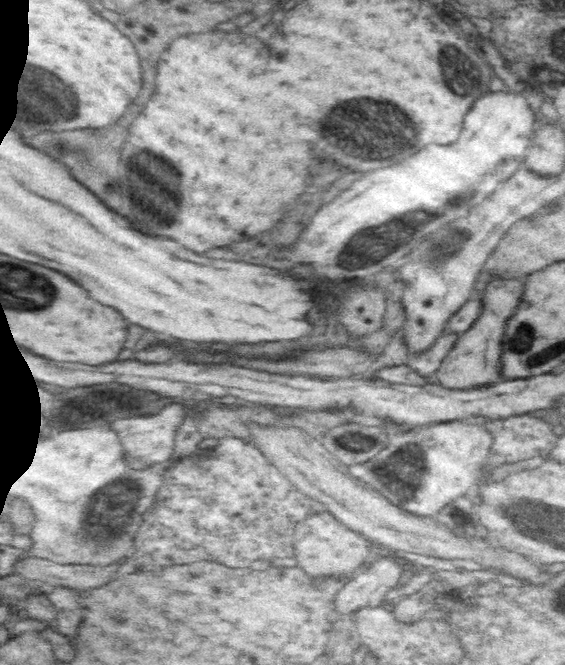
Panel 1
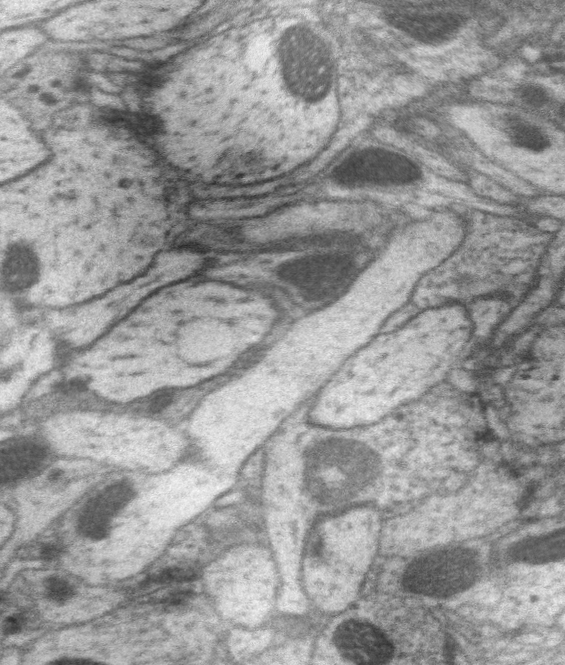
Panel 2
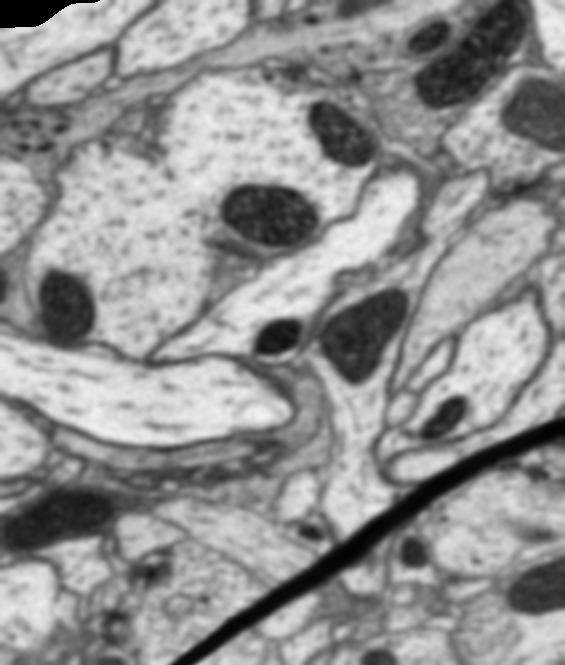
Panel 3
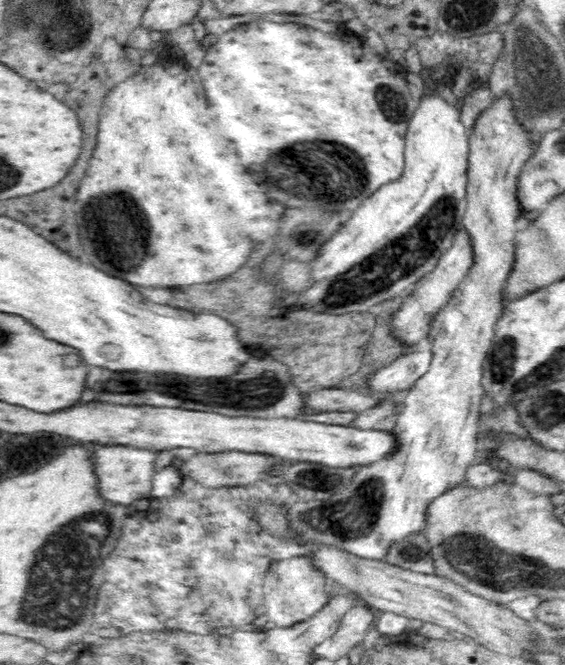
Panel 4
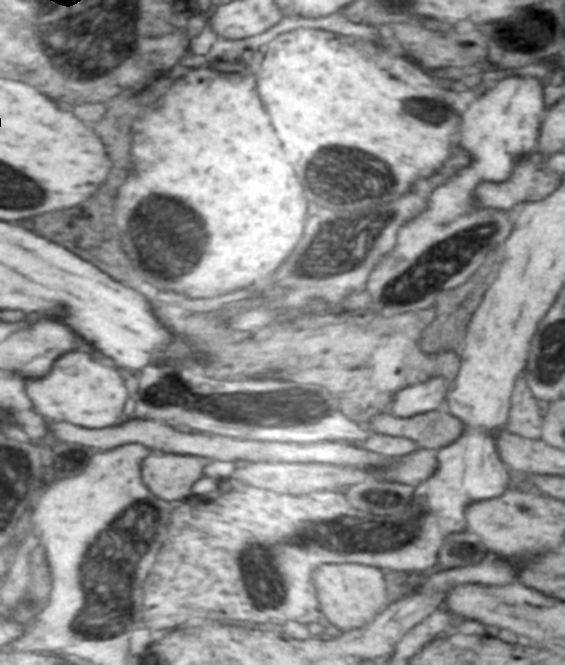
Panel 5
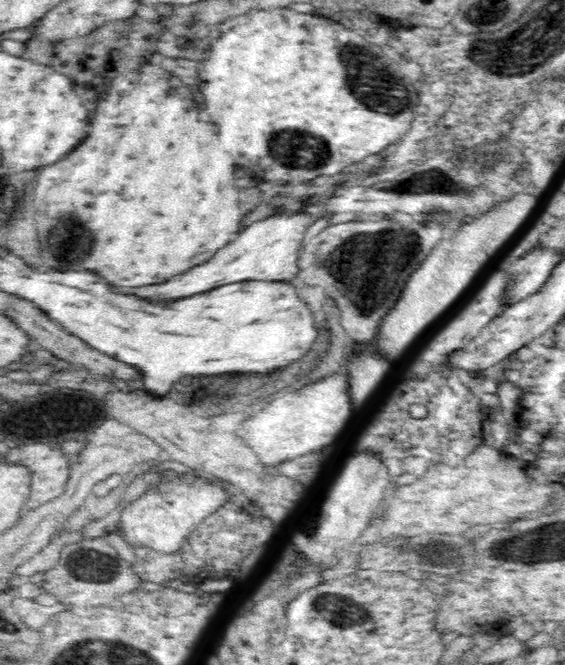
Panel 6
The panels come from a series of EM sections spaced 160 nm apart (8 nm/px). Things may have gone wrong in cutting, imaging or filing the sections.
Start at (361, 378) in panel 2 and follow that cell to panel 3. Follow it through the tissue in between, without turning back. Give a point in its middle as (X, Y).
(491, 360)

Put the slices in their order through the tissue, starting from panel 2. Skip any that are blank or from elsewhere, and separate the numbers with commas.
2, 6, 3, 1, 4, 5

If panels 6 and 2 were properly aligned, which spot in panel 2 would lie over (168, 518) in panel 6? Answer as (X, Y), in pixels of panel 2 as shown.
(143, 530)

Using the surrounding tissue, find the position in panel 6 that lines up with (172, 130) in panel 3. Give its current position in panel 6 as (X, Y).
(219, 59)

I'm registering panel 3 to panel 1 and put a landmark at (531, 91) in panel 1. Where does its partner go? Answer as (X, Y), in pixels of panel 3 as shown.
(422, 134)

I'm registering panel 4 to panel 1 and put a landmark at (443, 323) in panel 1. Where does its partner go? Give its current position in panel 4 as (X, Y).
(407, 364)

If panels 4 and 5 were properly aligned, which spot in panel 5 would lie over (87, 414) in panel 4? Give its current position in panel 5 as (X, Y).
(113, 425)

